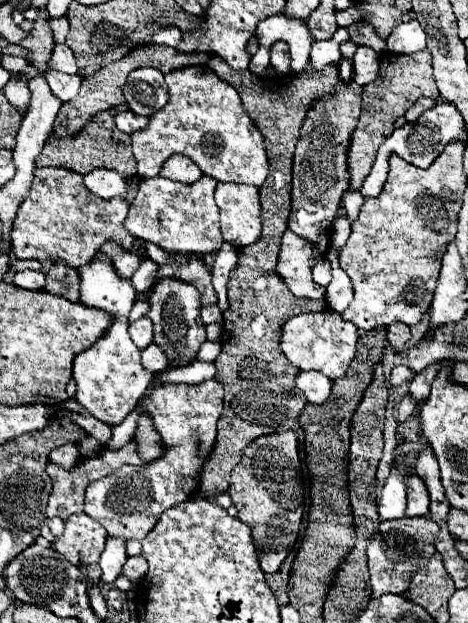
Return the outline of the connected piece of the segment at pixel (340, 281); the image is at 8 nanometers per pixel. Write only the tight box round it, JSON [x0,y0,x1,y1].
[326,248,354,314]

